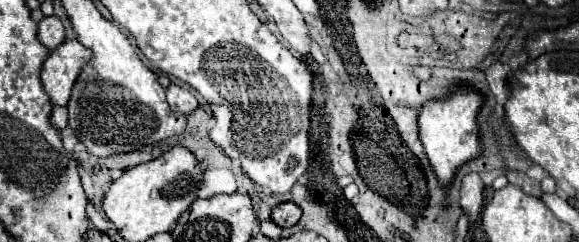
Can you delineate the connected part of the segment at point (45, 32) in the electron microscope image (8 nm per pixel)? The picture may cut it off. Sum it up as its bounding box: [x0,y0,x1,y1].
[38,16,66,50]

